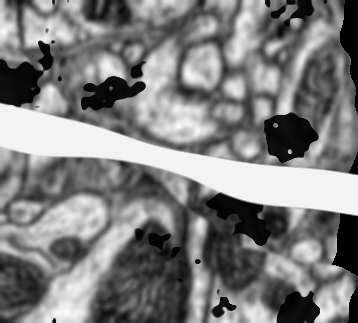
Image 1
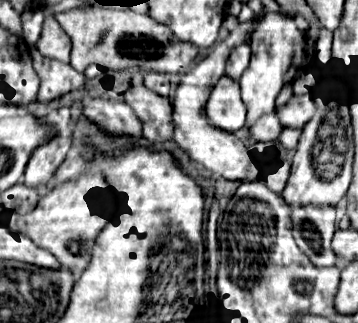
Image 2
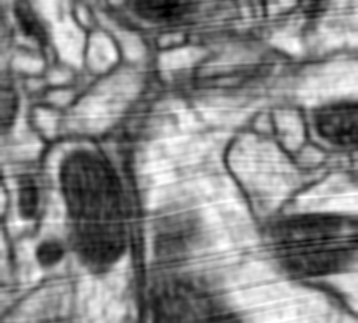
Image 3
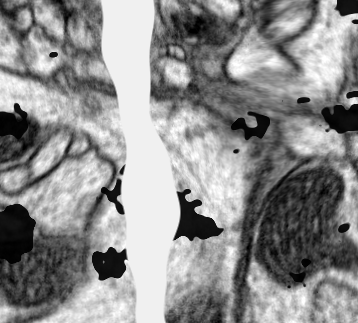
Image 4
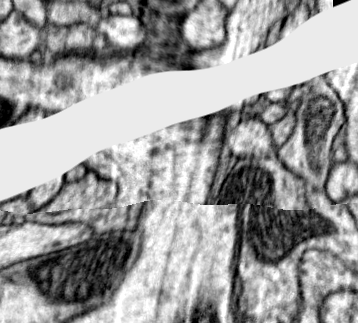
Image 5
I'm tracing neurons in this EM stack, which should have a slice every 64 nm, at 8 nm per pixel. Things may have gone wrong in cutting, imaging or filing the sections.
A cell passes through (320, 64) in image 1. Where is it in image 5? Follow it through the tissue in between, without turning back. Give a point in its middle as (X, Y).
(320, 114)

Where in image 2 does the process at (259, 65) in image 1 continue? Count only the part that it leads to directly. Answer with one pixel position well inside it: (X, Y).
(299, 111)

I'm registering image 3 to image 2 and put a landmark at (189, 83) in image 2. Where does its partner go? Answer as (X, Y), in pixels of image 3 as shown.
(134, 38)

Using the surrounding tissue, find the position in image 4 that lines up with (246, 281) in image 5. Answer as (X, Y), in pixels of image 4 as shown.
(255, 294)

